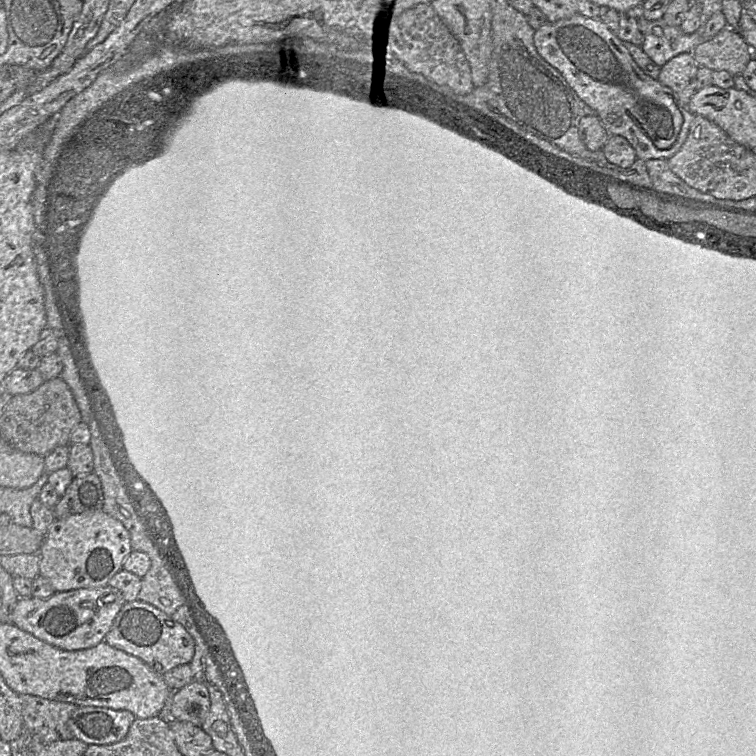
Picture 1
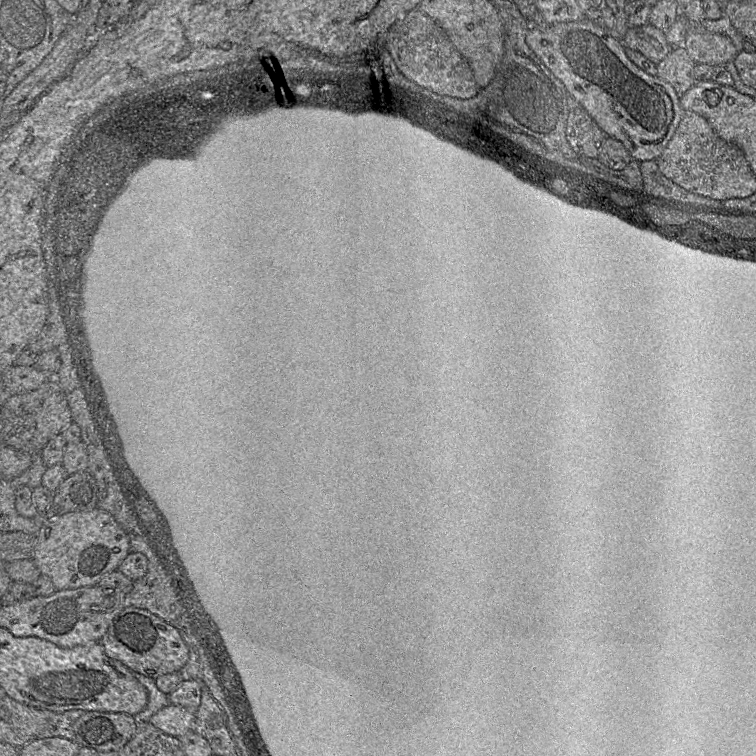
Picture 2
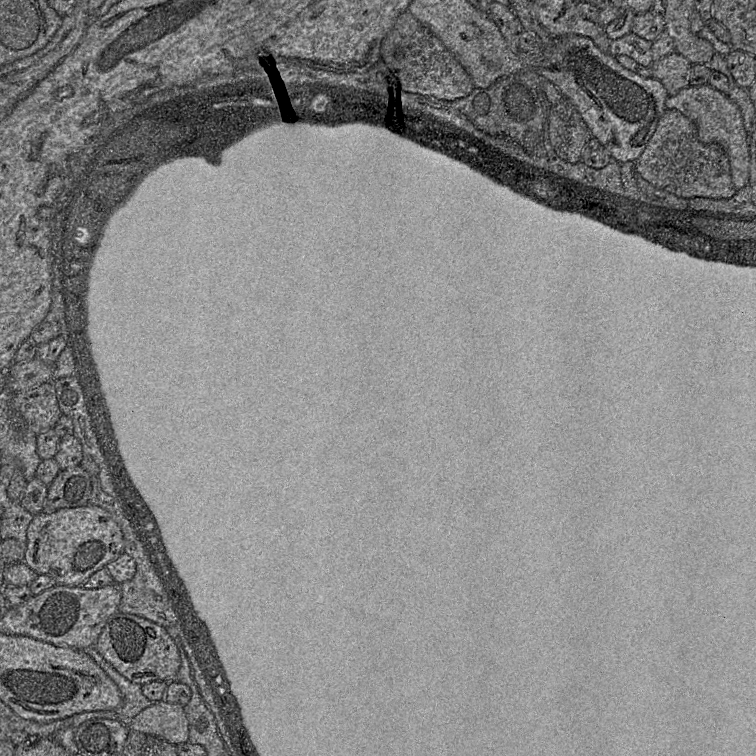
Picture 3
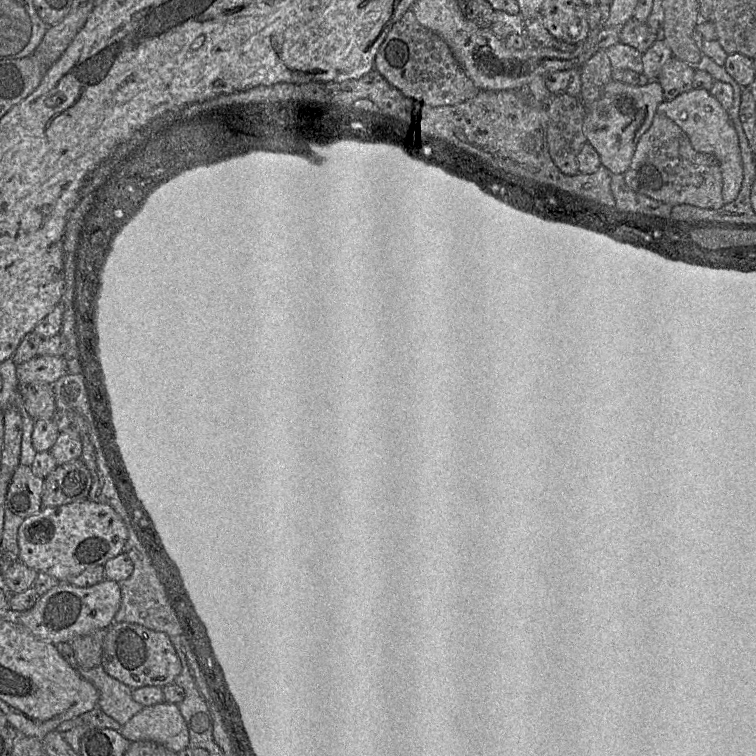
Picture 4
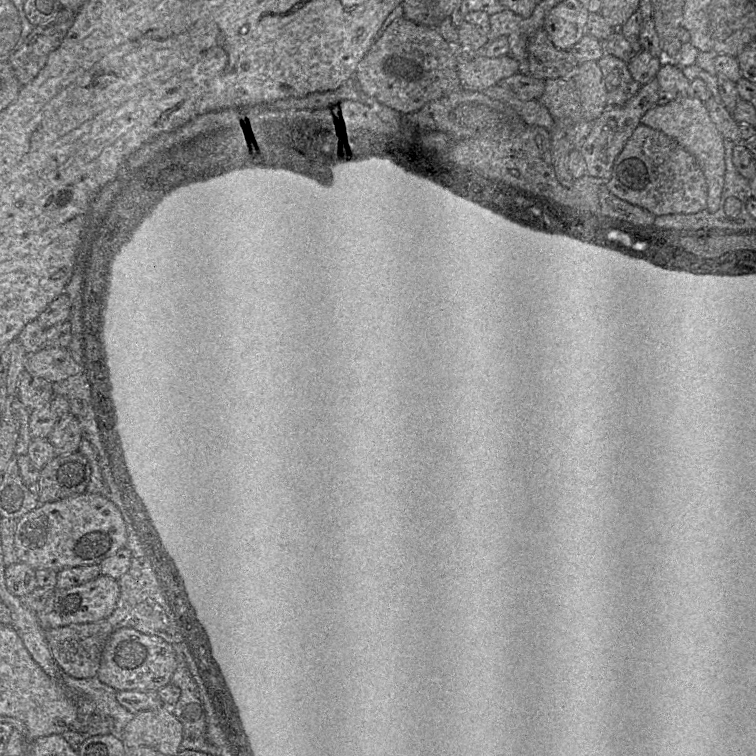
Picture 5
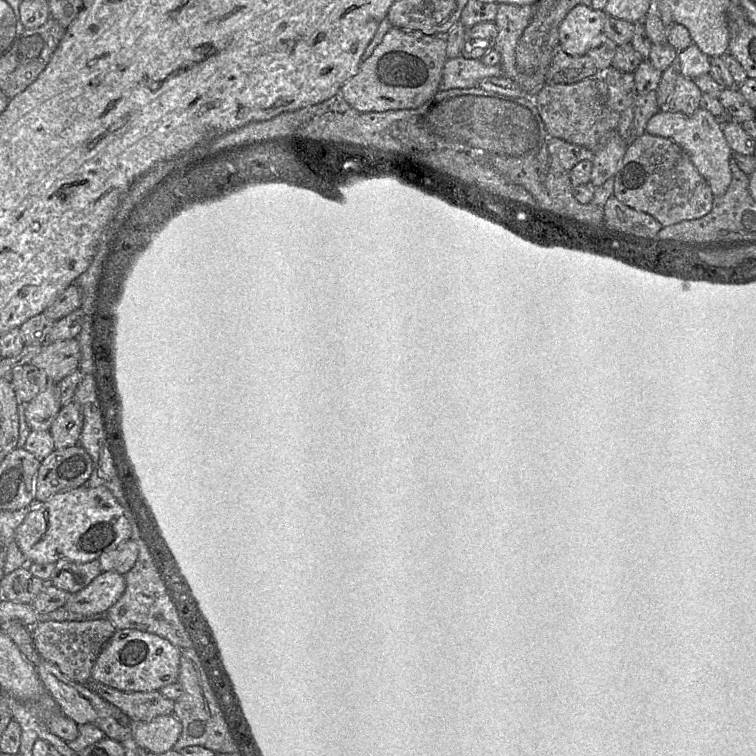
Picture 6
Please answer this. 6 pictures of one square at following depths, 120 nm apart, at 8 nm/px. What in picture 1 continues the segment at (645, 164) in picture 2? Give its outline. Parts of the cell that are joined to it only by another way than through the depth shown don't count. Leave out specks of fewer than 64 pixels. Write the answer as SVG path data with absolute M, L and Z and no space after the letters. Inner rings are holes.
M652 158L645 160L652 185L657 190L693 197L703 201L719 204L720 198L691 187L669 167L667 159Z

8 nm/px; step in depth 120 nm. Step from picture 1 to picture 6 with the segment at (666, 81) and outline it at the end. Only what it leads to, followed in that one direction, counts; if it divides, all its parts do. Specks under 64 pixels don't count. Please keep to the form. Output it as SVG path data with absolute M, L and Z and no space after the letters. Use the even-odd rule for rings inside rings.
M678 73L673 90L665 103L664 109L692 114L699 108L701 95L702 92L692 79Z

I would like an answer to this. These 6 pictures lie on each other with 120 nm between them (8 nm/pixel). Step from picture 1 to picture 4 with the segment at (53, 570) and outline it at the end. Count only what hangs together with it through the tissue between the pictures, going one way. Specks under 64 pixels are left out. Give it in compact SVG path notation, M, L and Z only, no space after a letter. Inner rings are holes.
M88 499L70 504L43 507L37 513L25 518L18 529L19 560L37 572L43 572L67 582L70 577L84 570L103 565L123 552L127 540L127 529L121 517L108 505Z

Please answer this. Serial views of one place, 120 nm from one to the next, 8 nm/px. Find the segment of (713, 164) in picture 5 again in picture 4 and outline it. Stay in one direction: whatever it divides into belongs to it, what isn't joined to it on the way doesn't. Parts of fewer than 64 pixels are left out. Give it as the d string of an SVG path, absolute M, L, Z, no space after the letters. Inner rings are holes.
M692 88L673 100L664 100L657 108L658 114L675 122L687 135L693 148L714 156L722 171L722 196L724 204L737 197L743 181L743 166L738 136L729 113L708 90Z

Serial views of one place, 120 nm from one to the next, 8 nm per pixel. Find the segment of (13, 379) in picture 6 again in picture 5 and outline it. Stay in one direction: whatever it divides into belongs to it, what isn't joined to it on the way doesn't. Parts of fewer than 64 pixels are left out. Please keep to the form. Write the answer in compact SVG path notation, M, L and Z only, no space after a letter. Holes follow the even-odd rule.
M25 370L18 382L18 400L29 410L42 408L50 404L56 393L56 386L49 381L33 376Z

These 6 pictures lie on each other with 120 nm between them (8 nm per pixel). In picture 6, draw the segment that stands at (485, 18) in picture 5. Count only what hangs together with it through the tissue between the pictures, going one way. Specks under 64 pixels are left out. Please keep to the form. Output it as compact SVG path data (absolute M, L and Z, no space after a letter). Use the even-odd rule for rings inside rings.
M480 22L466 28L460 55L464 58L480 59L484 53L494 47L497 29L494 22Z

